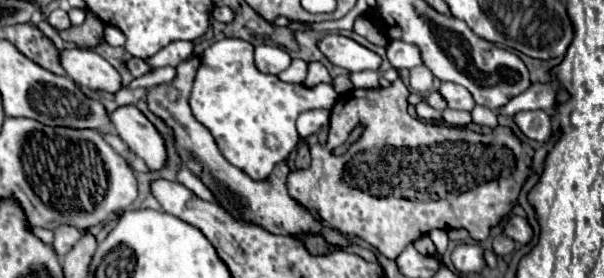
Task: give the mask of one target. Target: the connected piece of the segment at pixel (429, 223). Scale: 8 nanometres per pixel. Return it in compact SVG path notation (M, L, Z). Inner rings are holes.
M400 78L394 80L388 88L370 88L370 90L356 90L356 88L352 88L352 90L348 90L348 92L340 94L338 100L336 100L336 104L334 104L334 108L332 108L332 112L330 112L330 132L328 132L328 142L326 142L326 146L312 146L312 164L310 164L310 168L290 172L290 174L288 174L288 182L286 182L288 194L290 194L298 204L302 204L306 210L316 210L322 220L326 220L330 226L338 228L340 232L354 234L354 236L366 240L368 244L372 244L374 248L378 248L378 250L380 250L386 258L390 258L390 260L396 260L396 256L398 256L408 244L412 244L414 240L418 240L420 236L428 234L428 232L434 230L434 228L440 228L440 230L466 228L474 240L478 240L478 242L486 240L488 234L490 234L490 228L492 228L492 226L498 226L498 224L500 224L504 218L508 218L508 214L512 212L512 206L514 206L516 200L518 200L520 190L522 190L522 186L524 186L528 174L532 174L532 156L534 156L534 150L532 150L528 144L520 142L520 140L514 136L514 132L512 132L510 128L504 128L504 126L496 126L490 136L484 136L484 134L476 134L476 132L472 132L472 130L468 130L468 128L458 128L458 126L448 126L448 124L442 124L442 126L440 126L440 124L430 124L430 122L422 122L422 120L418 120L418 118L412 118L412 116L408 114L408 96L410 96L410 90L406 88L406 84L404 84ZM358 122L366 124L366 128L364 128L360 140L354 142L354 144L348 148L348 152L344 152L342 156L332 154L332 150L334 150L336 146L340 146L340 144L346 142L350 130L352 130ZM382 148L386 148L386 152L390 150L388 156L400 156L400 160L402 160L402 158L410 158L410 160L412 160L412 158L414 158L414 164L416 164L416 158L418 158L418 162L420 162L422 166L428 162L430 168L434 166L434 160L432 160L432 158L436 158L436 176L432 176L430 180L426 180L424 176L422 176L422 178L418 176L418 180L416 180L416 176L414 176L414 180L410 180L410 178L402 178L402 176L400 176L402 172L392 172L394 176L386 176L386 182L384 182L386 188L384 188L384 184L382 184L382 160L376 158L376 154L378 154ZM444 156L448 156L448 166L446 166L446 160L444 160L444 170L442 170L438 158L444 158Z

